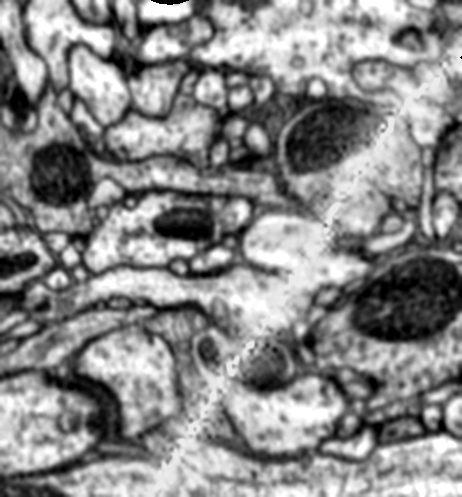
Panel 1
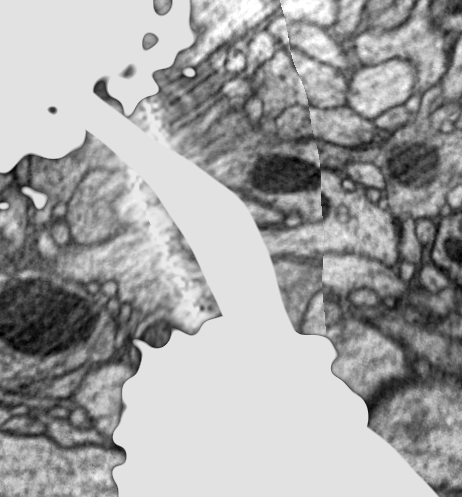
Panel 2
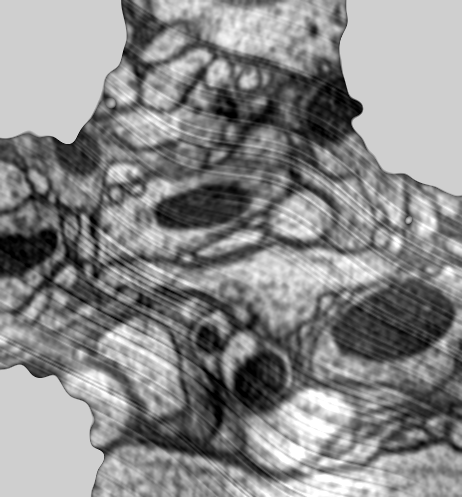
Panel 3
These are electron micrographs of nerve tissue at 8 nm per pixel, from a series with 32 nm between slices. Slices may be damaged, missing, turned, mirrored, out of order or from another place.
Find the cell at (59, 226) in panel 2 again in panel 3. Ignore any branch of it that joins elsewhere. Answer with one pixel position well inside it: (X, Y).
(381, 236)

